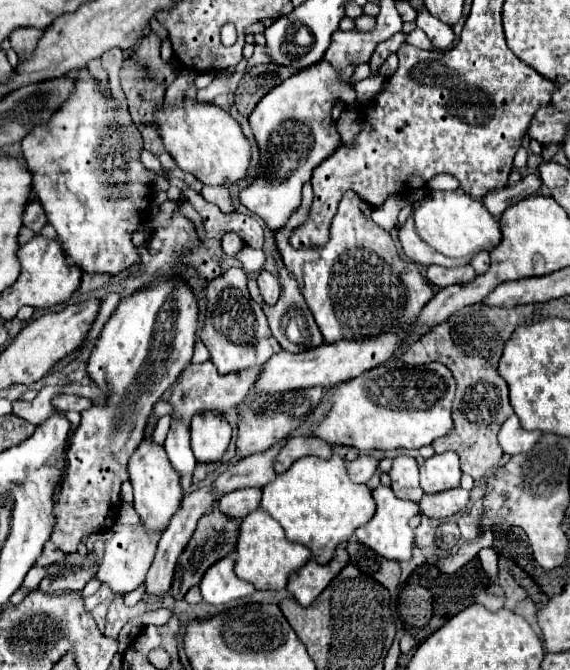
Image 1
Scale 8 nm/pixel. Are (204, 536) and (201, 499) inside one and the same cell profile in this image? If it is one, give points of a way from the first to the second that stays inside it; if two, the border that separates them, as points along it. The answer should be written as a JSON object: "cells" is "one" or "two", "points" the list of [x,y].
{"cells":"two","points":[[170,591],[177,561],[185,547],[189,544],[199,519],[210,513],[214,508],[219,507]]}

